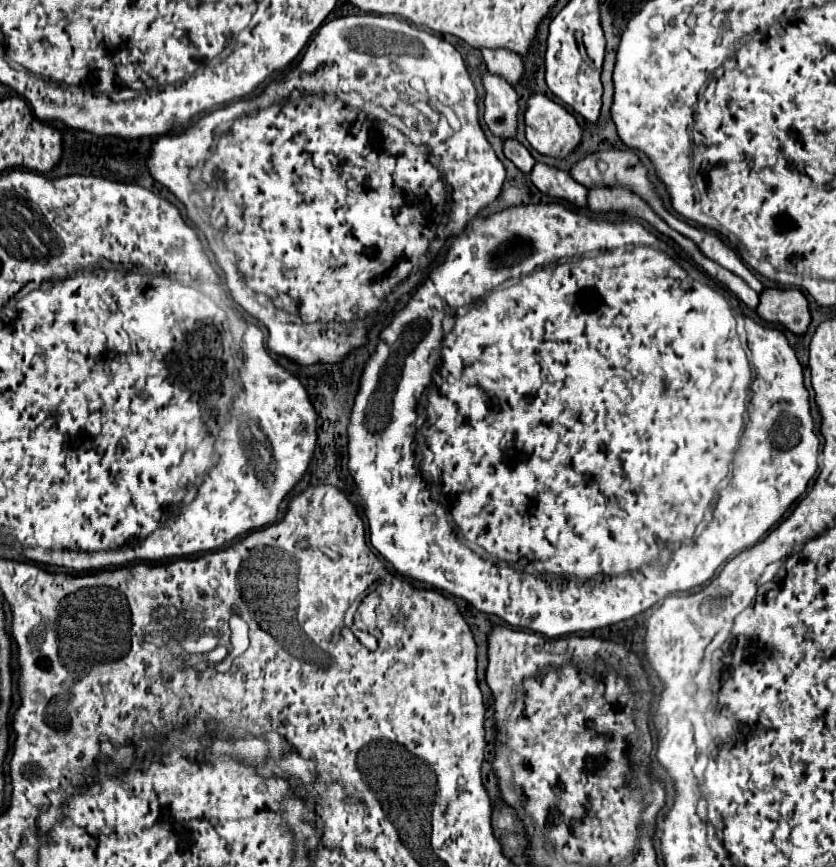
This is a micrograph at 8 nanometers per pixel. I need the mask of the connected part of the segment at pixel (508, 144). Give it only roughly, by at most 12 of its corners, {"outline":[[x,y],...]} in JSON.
{"outline":[[503,140],[503,152],[521,172],[535,160],[519,140]]}

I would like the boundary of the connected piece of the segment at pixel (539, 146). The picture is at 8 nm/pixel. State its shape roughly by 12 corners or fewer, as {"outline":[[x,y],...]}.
{"outline":[[545,94],[527,98],[525,136],[541,154],[565,158],[581,126]]}

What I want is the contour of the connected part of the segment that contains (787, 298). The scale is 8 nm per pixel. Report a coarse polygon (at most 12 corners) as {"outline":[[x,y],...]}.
{"outline":[[765,288],[757,314],[803,334],[811,322],[797,288]]}

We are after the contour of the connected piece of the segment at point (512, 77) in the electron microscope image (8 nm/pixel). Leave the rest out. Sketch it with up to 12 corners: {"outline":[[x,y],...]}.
{"outline":[[483,48],[489,72],[517,84],[523,62],[511,50]]}

